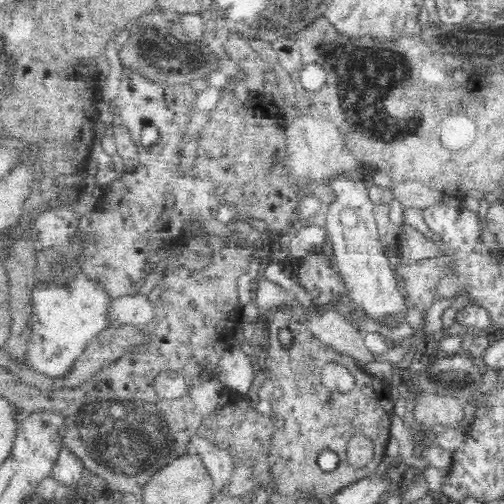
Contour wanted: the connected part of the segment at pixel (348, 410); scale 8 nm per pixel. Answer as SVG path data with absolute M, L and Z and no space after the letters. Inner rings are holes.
M286 309L270 310L268 316L268 353L267 358L262 358L266 366L266 372L268 380L273 382L273 394L269 398L271 403L272 415L275 418L276 424L278 424L278 430L271 439L267 459L270 464L270 471L273 474L274 481L276 481L275 490L284 494L284 496L290 496L294 502L296 500L320 500L320 502L330 500L333 501L334 494L337 494L341 489L348 488L356 481L363 480L368 476L371 476L374 470L378 468L380 460L383 460L384 452L386 451L386 442L390 438L390 425L391 417L394 416L393 407L396 401L393 400L389 388L386 387L381 378L377 378L372 374L365 371L360 366L360 362L357 362L352 355L341 353L336 349L329 348L324 345L324 342L317 341L317 339L309 331L309 328L300 323L294 314L291 314ZM280 328L289 328L292 332L292 344L290 346L284 346L280 342ZM333 363L337 363L340 366L346 366L354 377L354 386L346 392L340 392L339 390L331 391L322 384L321 370L324 370L324 366L332 366ZM360 433L370 437L370 439L376 442L376 458L374 462L370 462L366 468L362 470L354 470L346 464L346 438L348 436L356 435L354 444L360 444ZM324 450L330 450L334 454L338 454L338 468L334 470L326 471L318 465L318 456L320 452Z

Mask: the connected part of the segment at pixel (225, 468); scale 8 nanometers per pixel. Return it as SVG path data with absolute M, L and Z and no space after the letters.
M200 432L200 438L192 438L192 442L196 444L196 450L202 454L206 468L212 474L213 492L215 495L225 493L230 485L230 480L232 480L232 472L234 472L234 464L230 460L230 454L226 449L216 444L214 436L206 433Z

